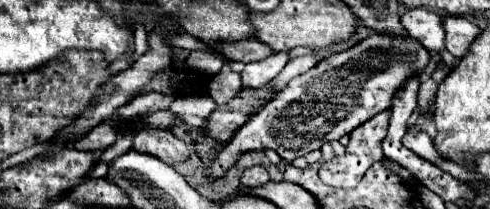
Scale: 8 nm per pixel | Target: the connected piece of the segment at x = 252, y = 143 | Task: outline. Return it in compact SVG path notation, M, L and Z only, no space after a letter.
M373 33L343 53L333 53L307 73L291 79L287 87L269 101L245 127L223 147L207 169L207 181L217 181L241 153L273 149L291 163L293 159L317 151L323 143L341 139L391 105L391 97L413 75L419 75L429 61L429 53L411 37L389 37Z

